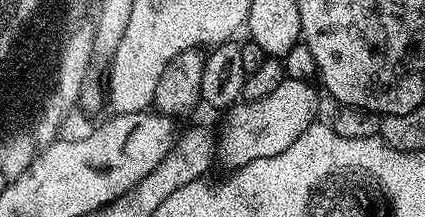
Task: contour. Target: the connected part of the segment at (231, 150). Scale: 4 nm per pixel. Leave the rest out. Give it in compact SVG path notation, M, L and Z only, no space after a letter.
M286 79L282 87L266 95L266 99L237 104L227 114L229 129L222 139L222 161L232 169L242 169L251 161L267 161L274 155L282 155L282 151L293 145L317 120L321 94L318 89L316 94L315 88L312 81Z

